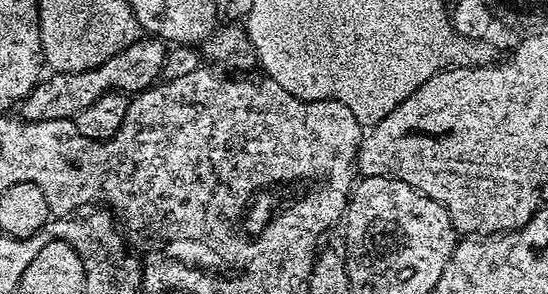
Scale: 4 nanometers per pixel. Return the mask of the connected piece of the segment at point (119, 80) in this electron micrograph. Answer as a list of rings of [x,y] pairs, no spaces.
[[[141,37],[133,45],[121,49],[109,61],[97,65],[93,69],[85,69],[77,73],[64,71],[51,71],[40,78],[39,84],[29,89],[26,97],[17,105],[18,118],[23,122],[29,121],[61,121],[74,120],[81,109],[91,105],[97,97],[110,91],[120,93],[138,93],[154,87],[163,74],[163,63],[169,50],[168,44],[162,39],[154,37]]]

